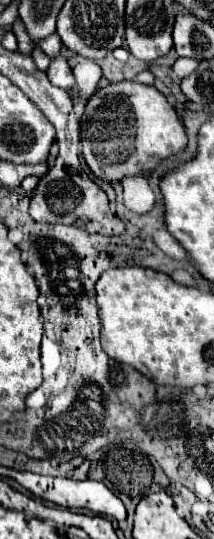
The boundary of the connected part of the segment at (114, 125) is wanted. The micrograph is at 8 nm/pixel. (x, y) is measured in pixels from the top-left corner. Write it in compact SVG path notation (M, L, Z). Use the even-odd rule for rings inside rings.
M120 81L100 87L86 103L80 117L82 131L82 157L92 173L106 181L116 183L124 177L152 173L164 159L186 149L188 139L178 113L168 99L150 85ZM152 123L152 131L146 125Z

